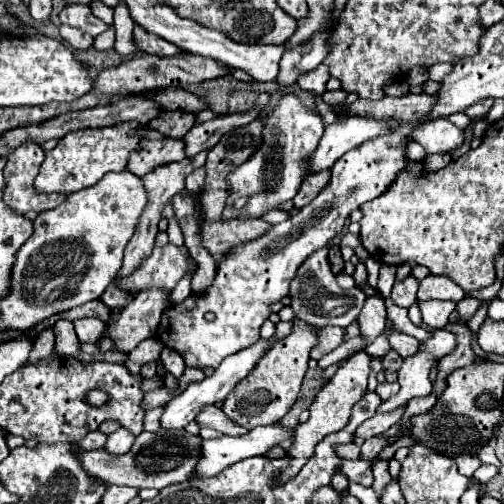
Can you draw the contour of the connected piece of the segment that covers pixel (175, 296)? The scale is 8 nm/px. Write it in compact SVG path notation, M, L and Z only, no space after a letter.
M193 273L184 276L171 292L171 301L175 304L181 303L191 294L191 279Z

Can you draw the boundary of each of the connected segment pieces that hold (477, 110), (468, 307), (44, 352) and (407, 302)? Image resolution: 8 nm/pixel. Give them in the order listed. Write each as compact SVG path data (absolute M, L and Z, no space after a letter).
M489 98L483 101L479 101L477 104L468 107L464 113L470 118L486 117L492 106L493 99Z
M465 297L463 301L459 301L459 303L457 303L457 311L459 311L459 315L461 315L461 323L467 323L467 321L475 315L477 309L479 309L479 301L477 301L477 299Z
M46 329L42 331L39 335L40 336L36 339L36 344L28 358L29 363L34 363L39 359L43 359L43 357L48 357L52 354L55 342L53 329Z
M407 277L405 281L395 283L393 291L391 291L391 297L393 297L395 305L411 307L417 301L417 287L419 287L419 281L415 277Z

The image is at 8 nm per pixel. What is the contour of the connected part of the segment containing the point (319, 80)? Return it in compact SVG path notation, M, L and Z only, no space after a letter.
M319 65L317 69L313 69L307 75L301 75L299 77L299 87L303 91L309 91L309 89L325 89L325 85L327 85L329 79L331 79L329 69L325 65Z

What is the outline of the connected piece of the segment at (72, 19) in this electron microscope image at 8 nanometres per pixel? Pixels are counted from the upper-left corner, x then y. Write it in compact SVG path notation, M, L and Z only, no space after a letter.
M67 5L67 7L63 7L59 19L65 25L73 25L77 29L89 31L89 35L93 35L93 37L97 37L99 33L103 33L103 31L109 29L109 25L105 25L103 21L99 21L91 13L89 5Z

